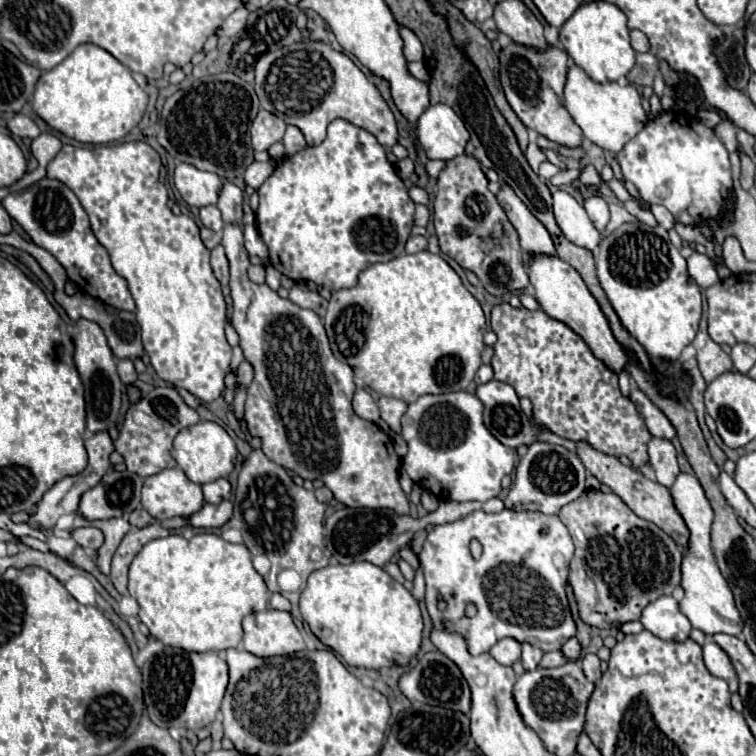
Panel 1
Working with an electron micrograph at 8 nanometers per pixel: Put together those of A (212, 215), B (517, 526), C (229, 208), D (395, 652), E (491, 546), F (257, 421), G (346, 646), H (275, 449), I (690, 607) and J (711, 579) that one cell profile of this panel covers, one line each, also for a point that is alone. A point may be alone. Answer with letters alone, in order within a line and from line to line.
A
B E
C
D G
F H
I J

